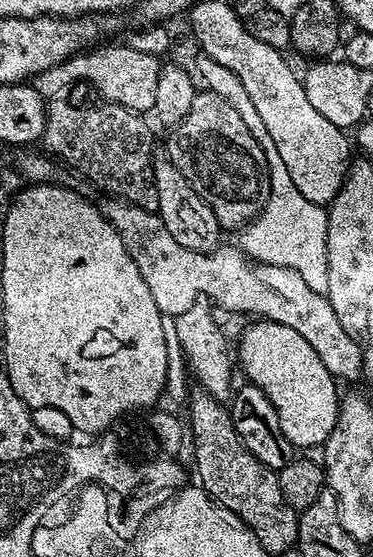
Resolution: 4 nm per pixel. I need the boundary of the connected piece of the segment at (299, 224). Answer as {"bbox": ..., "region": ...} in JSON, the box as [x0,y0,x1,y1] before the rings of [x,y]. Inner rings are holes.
{"bbox":[195,56,328,295],"region":[[[205,56],[198,57],[195,73],[200,73],[199,81],[207,89],[213,90],[230,102],[231,107],[242,116],[243,123],[250,128],[254,140],[264,150],[268,161],[268,199],[259,214],[243,227],[239,235],[239,249],[245,251],[254,262],[265,262],[271,266],[286,266],[296,270],[314,288],[314,292],[327,295],[328,292],[328,249],[326,248],[326,236],[328,235],[328,212],[320,203],[311,203],[302,196],[294,186],[294,182],[287,172],[286,166],[279,156],[273,140],[270,138],[269,129],[261,119],[261,113],[254,108],[250,95],[242,86],[242,80],[229,68],[218,61]],[[260,250],[288,250],[288,254],[263,254]]]}

